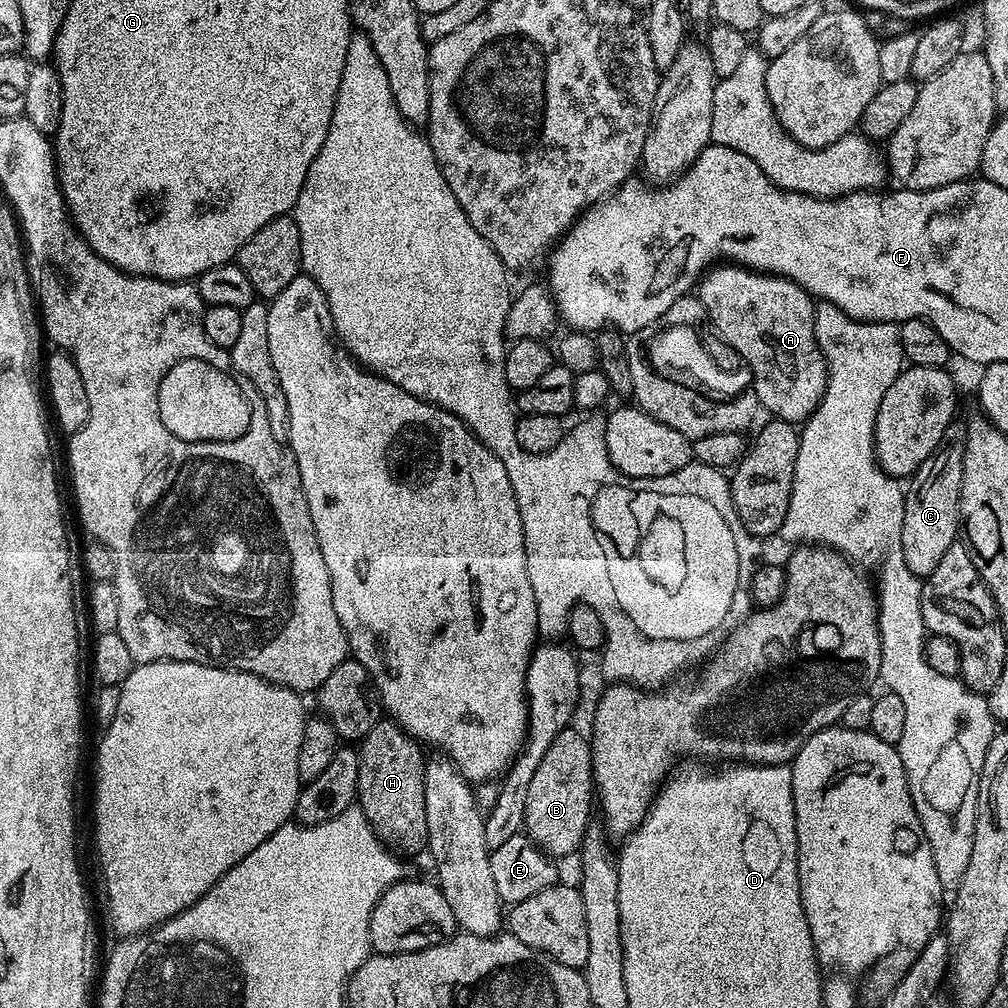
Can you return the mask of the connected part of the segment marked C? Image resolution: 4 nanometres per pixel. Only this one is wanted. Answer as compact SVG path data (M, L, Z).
M954 422L946 430L944 443L936 447L936 452L922 462L920 469L910 478L912 489L907 489L904 497L904 517L902 518L902 558L908 569L916 576L927 578L934 574L938 562L950 546L957 543L962 532L960 522L960 499L962 498L962 466L964 465L963 423Z

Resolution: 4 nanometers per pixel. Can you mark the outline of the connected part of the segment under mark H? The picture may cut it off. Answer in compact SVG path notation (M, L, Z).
M381 718L359 741L360 765L358 766L358 786L356 798L358 807L366 814L370 826L385 845L393 849L405 848L412 852L415 848L423 849L428 839L428 827L426 826L426 794L424 793L424 765L426 756L423 756L421 745L413 740L395 720Z

